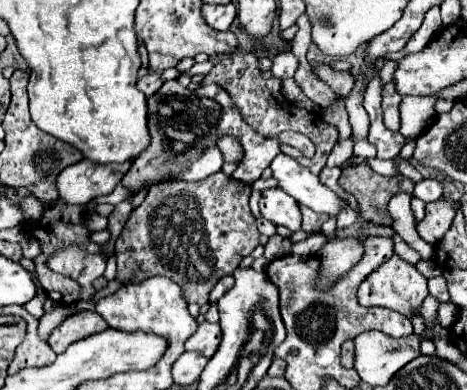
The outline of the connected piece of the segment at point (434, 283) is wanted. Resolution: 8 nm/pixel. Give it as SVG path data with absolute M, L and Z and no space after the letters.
M442 276L430 278L428 280L428 288L430 288L430 294L436 296L440 302L450 302L450 294L448 294L448 288L446 288L446 280Z

